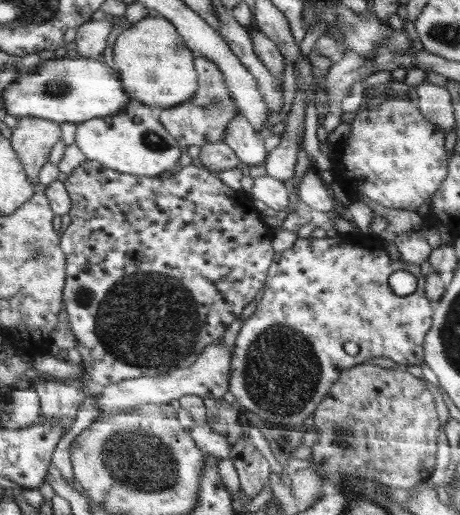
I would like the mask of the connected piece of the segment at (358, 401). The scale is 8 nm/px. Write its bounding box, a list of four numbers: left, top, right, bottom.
[309,362,439,489]

